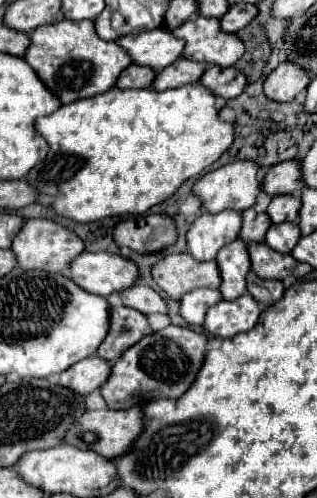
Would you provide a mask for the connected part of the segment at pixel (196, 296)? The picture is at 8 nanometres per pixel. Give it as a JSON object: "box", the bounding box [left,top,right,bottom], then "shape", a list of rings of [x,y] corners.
{"box":[180,289,222,325],"shape":[[[194,289],[182,297],[180,313],[190,325],[202,325],[204,313],[220,301],[222,301],[222,297],[220,297],[218,289]]]}

